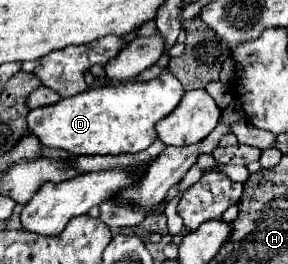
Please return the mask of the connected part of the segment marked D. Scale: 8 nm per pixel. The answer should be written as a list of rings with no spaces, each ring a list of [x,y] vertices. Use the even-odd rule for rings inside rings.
[[[165,70],[165,74],[151,82],[133,84],[107,84],[87,90],[77,96],[61,98],[61,102],[35,108],[27,114],[29,132],[39,138],[47,148],[61,148],[71,156],[95,154],[125,154],[141,152],[157,140],[155,122],[173,112],[181,102],[185,90],[181,82]]]

